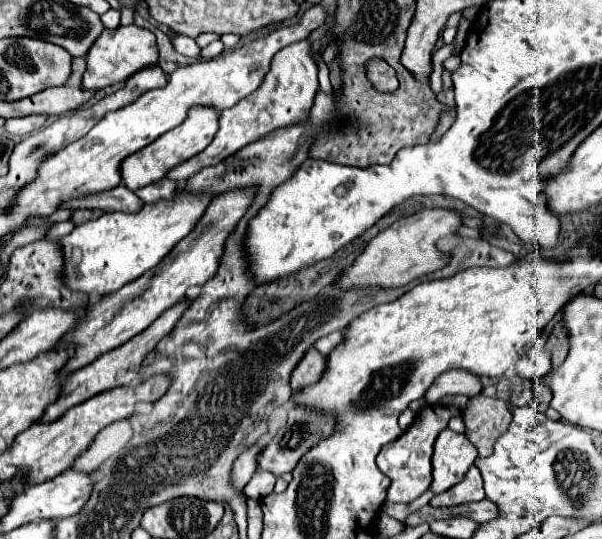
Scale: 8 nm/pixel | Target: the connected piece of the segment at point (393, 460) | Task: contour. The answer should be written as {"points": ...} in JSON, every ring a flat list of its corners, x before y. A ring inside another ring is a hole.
{"points":[[427,406,423,408,413,424,399,436,397,440,389,442,383,446,383,450,377,456,377,466,379,470,391,478,391,488,387,490,387,498,391,502,413,502,419,498,429,486,431,486,431,454,433,454,433,442,441,430,447,428,447,422,451,420,453,414,459,414,457,408,447,408,447,406]]}

